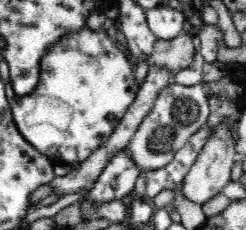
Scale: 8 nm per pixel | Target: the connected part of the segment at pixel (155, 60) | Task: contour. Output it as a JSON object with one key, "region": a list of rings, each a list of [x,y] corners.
{"region":[[[181,33],[175,39],[157,40],[149,57],[150,63],[166,67],[173,76],[190,67],[196,51],[191,38],[192,33]]]}

